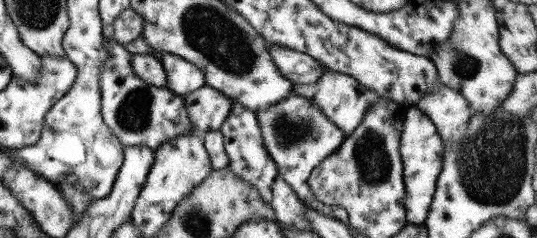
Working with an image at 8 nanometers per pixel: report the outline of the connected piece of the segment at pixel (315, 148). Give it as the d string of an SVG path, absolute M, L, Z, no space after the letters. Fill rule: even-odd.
M295 93L283 98L279 103L256 113L258 125L261 130L262 139L265 150L268 155L272 157L276 163L276 167L280 177L292 188L298 195L298 198L307 206L321 212L325 216L335 218L331 206L325 205L323 202L315 198L313 190L310 187L311 173L318 167L318 165L329 155L335 154L335 151L343 144L347 135L339 127L335 126L323 112L317 108L317 104L307 101L303 96Z

